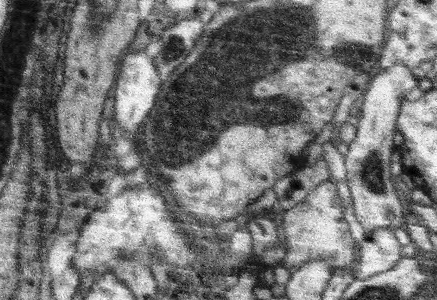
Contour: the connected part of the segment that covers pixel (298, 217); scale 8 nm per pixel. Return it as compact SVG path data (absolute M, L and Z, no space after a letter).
M332 180L322 182L314 191L311 191L305 202L286 210L283 216L283 242L286 242L286 254L279 265L288 272L296 272L300 266L310 260L325 260L330 266L348 266L354 254L354 238L348 232L346 220L342 220L340 200L336 186Z

